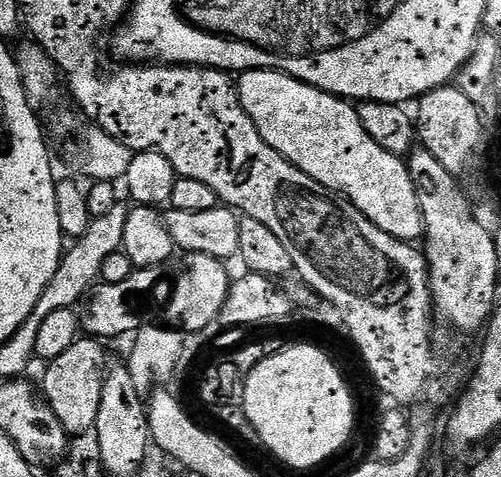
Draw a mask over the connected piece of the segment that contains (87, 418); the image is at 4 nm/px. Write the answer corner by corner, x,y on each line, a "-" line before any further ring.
83,336
73,344
73,348
69,348
69,352
57,356
57,360
46,363
44,370
47,371
43,374
41,394
50,406
53,416
57,416
57,420
68,435
90,435
95,429
97,408
101,408
101,390
109,369
109,361
107,362
103,346
102,341

